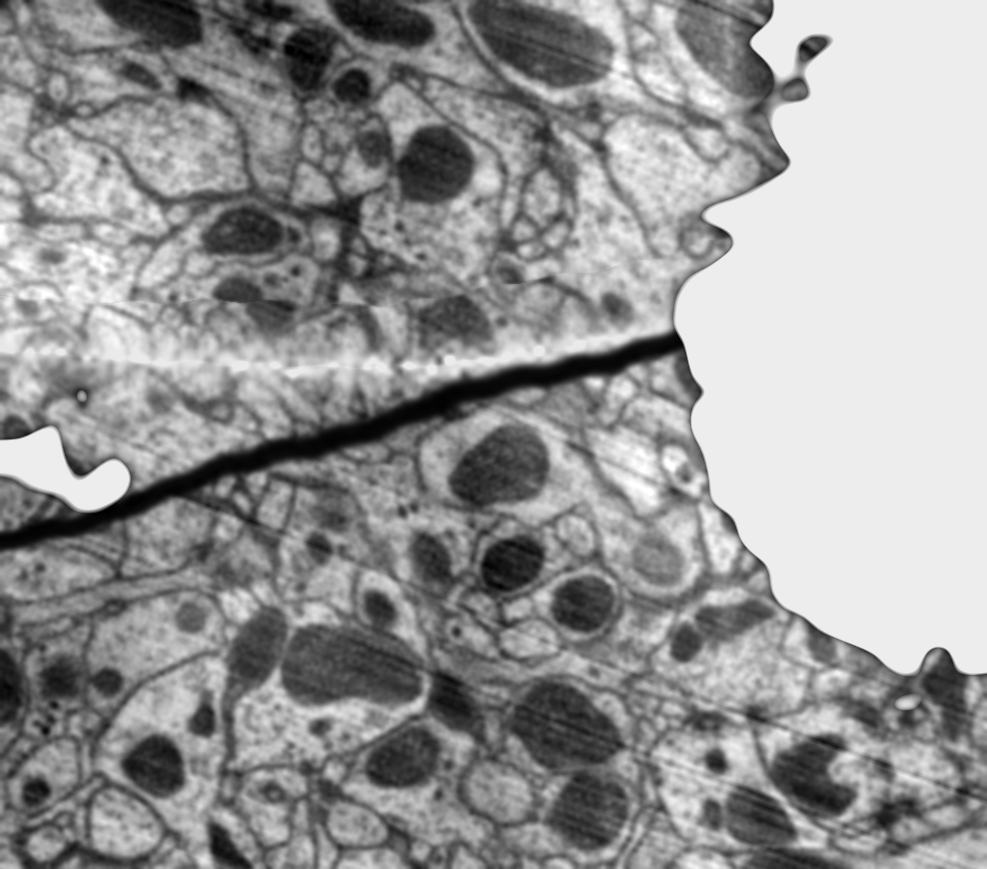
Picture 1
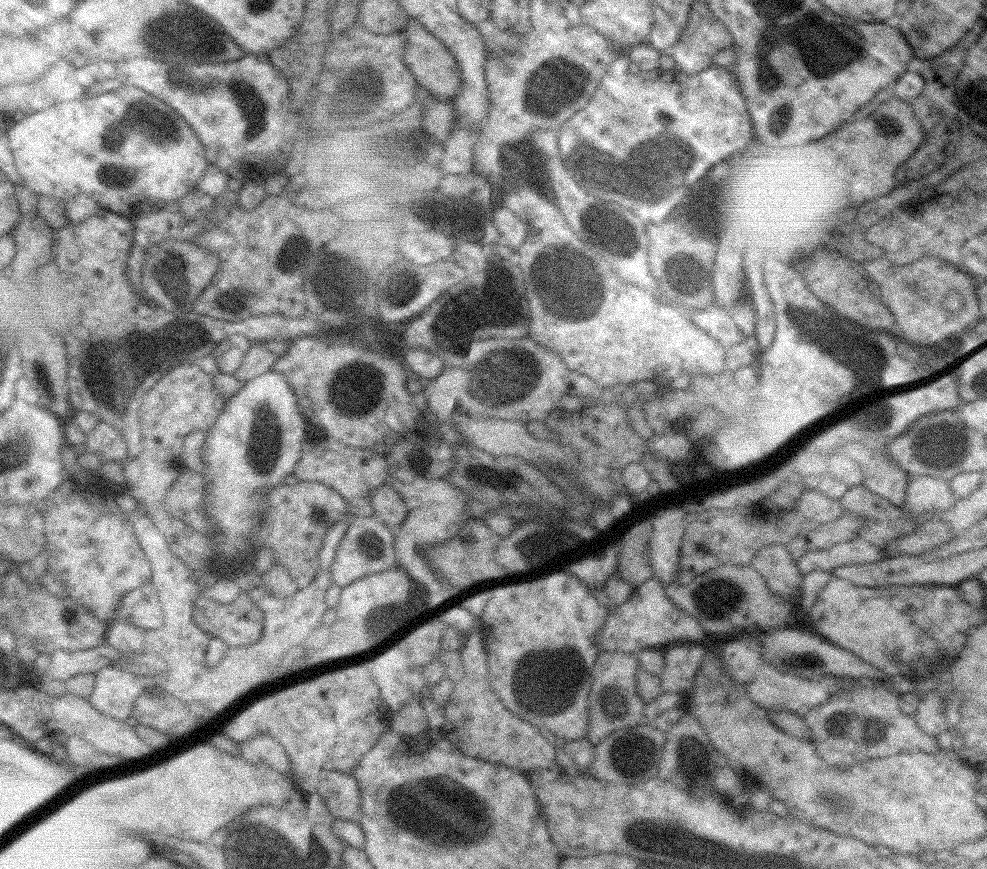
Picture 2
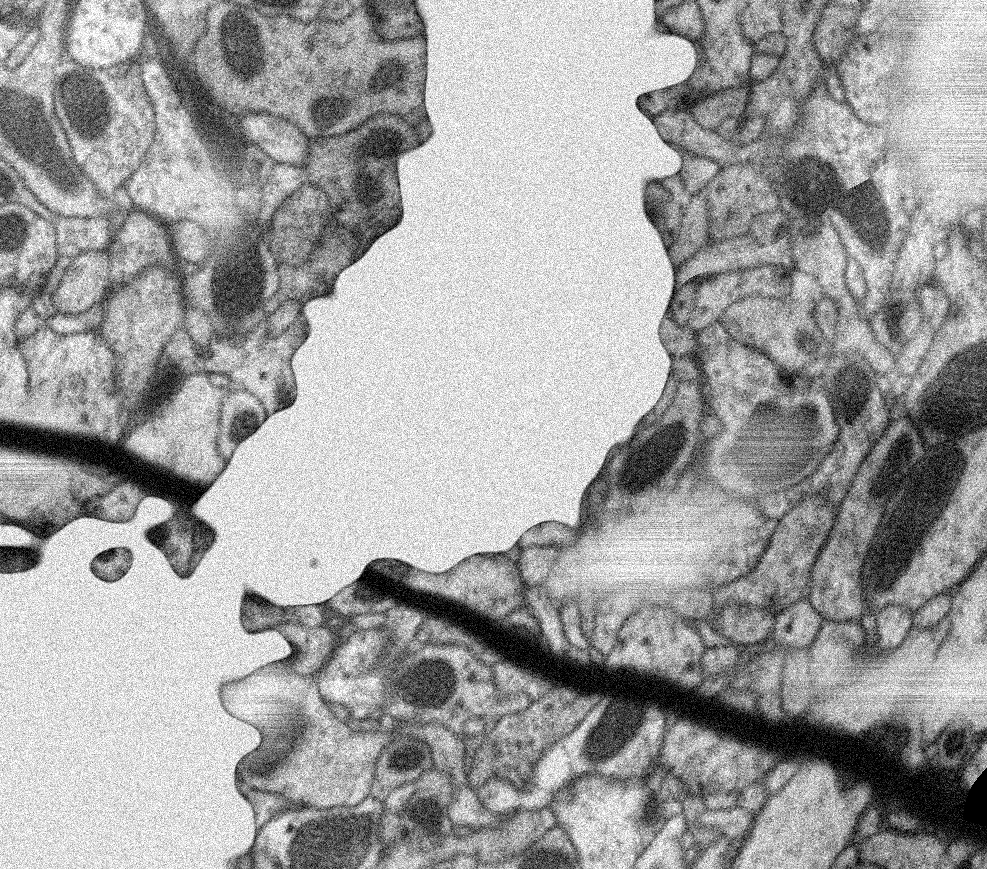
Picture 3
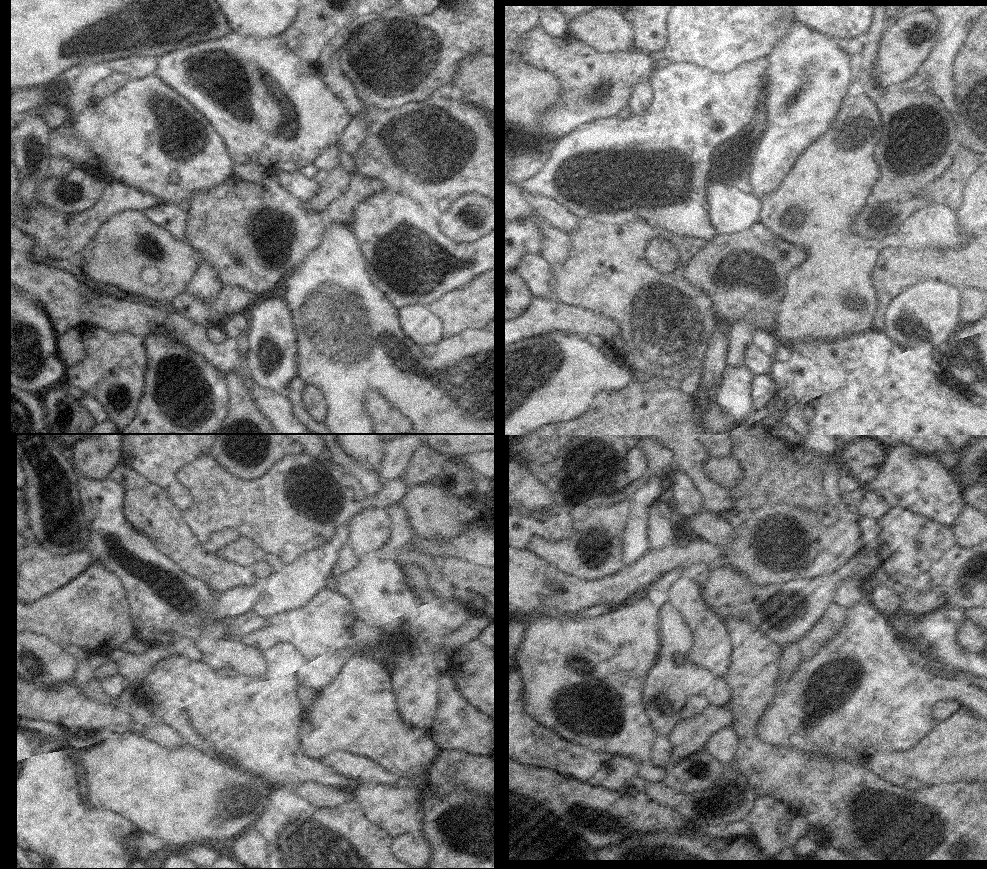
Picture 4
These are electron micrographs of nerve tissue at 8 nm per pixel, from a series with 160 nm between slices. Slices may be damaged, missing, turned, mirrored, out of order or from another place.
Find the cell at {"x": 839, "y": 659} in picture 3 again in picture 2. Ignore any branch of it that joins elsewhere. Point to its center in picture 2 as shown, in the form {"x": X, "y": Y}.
{"x": 341, "y": 793}

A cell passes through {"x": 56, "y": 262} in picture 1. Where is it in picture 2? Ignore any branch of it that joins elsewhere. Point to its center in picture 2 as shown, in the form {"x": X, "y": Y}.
{"x": 882, "y": 522}

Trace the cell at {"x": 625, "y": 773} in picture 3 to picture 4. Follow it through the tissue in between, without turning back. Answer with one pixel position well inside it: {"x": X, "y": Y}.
{"x": 166, "y": 604}

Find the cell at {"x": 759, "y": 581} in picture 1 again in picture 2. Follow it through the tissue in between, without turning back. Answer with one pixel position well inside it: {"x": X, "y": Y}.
{"x": 230, "y": 355}

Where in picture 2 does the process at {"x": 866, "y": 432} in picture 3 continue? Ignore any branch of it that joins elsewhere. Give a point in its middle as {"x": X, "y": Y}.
{"x": 477, "y": 722}

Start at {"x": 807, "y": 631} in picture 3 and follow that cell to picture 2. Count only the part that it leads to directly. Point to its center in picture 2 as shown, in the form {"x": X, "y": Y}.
{"x": 305, "y": 701}

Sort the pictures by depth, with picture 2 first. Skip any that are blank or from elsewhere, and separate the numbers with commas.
2, 1, 4, 3

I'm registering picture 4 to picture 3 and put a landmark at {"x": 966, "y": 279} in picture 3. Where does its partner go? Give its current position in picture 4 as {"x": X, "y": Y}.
{"x": 761, "y": 844}

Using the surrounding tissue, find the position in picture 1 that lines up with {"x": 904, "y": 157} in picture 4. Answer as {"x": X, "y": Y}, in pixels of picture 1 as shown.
{"x": 72, "y": 656}

